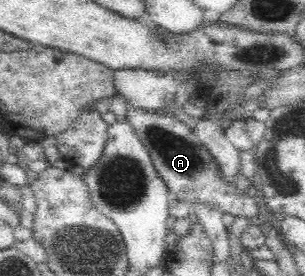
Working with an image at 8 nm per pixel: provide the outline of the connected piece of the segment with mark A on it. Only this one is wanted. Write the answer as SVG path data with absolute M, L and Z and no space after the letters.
M129 106L126 107L126 122L140 138L149 151L154 166L168 184L170 192L180 201L188 203L202 200L206 204L216 204L224 213L248 217L253 222L262 217L260 207L256 206L256 198L240 192L234 185L228 185L219 179L217 163L214 163L210 152L202 145L193 129L172 115L158 115L158 113Z

